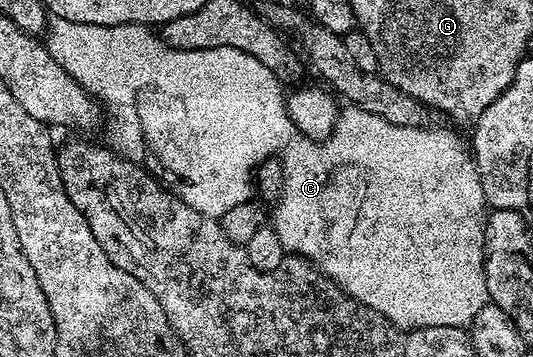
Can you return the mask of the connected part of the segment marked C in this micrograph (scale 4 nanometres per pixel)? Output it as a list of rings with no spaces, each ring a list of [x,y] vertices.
[[[52,17],[48,21],[45,31],[45,45],[49,56],[53,56],[53,60],[57,60],[57,64],[61,64],[61,68],[65,68],[65,72],[69,72],[69,76],[73,76],[73,80],[77,84],[81,84],[81,88],[85,88],[92,96],[99,99],[101,102],[105,98],[111,98],[111,106],[115,106],[115,94],[127,94],[127,98],[135,98],[135,108],[139,118],[139,134],[144,142],[146,151],[151,155],[153,154],[156,165],[163,170],[166,166],[171,166],[171,170],[175,170],[175,174],[183,174],[185,184],[175,182],[173,186],[173,192],[178,195],[183,202],[189,204],[191,208],[197,209],[203,215],[209,215],[211,218],[222,218],[225,212],[229,212],[232,207],[240,206],[241,204],[250,201],[253,197],[253,174],[262,165],[264,161],[270,161],[272,158],[278,158],[281,165],[281,174],[283,170],[283,195],[279,198],[279,203],[275,206],[275,214],[273,210],[273,225],[275,228],[275,234],[281,236],[281,244],[284,251],[288,255],[298,256],[300,258],[308,258],[309,261],[315,265],[317,269],[325,276],[329,276],[337,285],[346,292],[350,298],[356,298],[361,304],[365,304],[369,308],[373,308],[377,312],[381,312],[381,316],[385,316],[394,326],[399,327],[400,330],[420,330],[421,328],[429,328],[430,326],[462,326],[464,328],[470,327],[471,321],[477,316],[477,312],[481,312],[483,306],[488,305],[489,299],[487,297],[487,281],[485,280],[485,264],[483,259],[485,257],[485,247],[487,244],[487,224],[489,221],[489,203],[485,192],[483,191],[483,185],[481,184],[481,176],[479,175],[479,169],[475,163],[474,157],[469,149],[468,143],[463,142],[457,135],[453,134],[449,130],[427,130],[426,125],[422,126],[398,126],[397,124],[389,124],[389,120],[385,120],[381,116],[373,116],[373,112],[365,112],[361,108],[348,105],[346,109],[340,113],[335,127],[331,129],[331,135],[322,140],[316,140],[307,137],[306,134],[299,133],[299,127],[295,122],[287,115],[287,100],[285,97],[284,87],[281,85],[278,78],[273,76],[273,72],[269,72],[269,68],[266,68],[265,64],[261,63],[261,60],[257,60],[256,57],[249,56],[245,52],[241,52],[237,48],[229,48],[228,46],[218,46],[211,49],[197,49],[197,50],[175,50],[172,46],[168,46],[163,41],[162,37],[158,33],[153,32],[150,26],[136,26],[134,24],[130,26],[102,26],[101,24],[81,24],[80,22],[74,22],[73,20],[65,20],[64,18]]]

